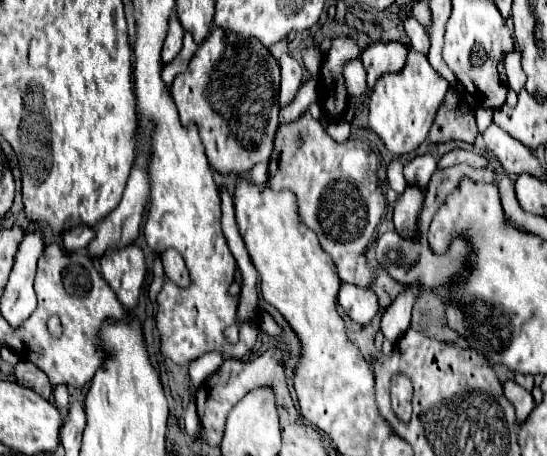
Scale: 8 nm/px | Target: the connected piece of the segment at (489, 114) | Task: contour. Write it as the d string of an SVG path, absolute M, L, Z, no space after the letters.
M478 105L475 111L475 117L478 119L478 131L480 134L483 134L493 120L493 110L485 109Z

